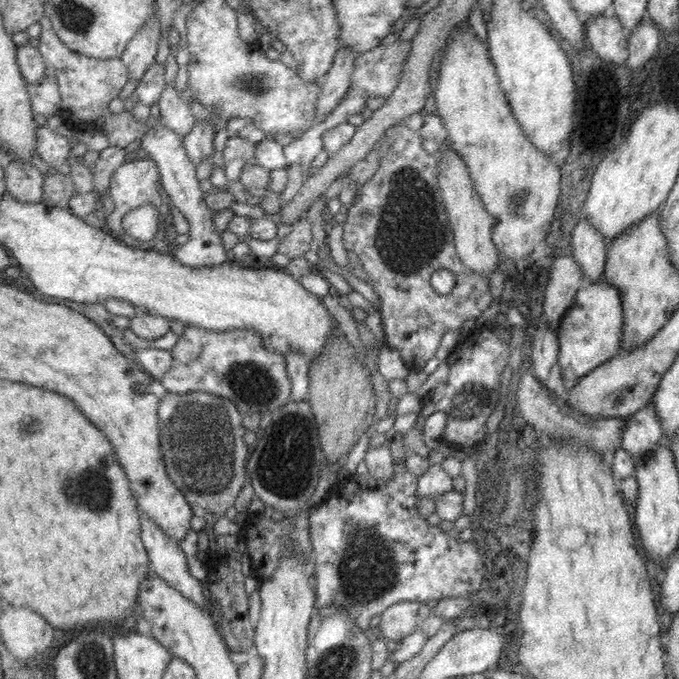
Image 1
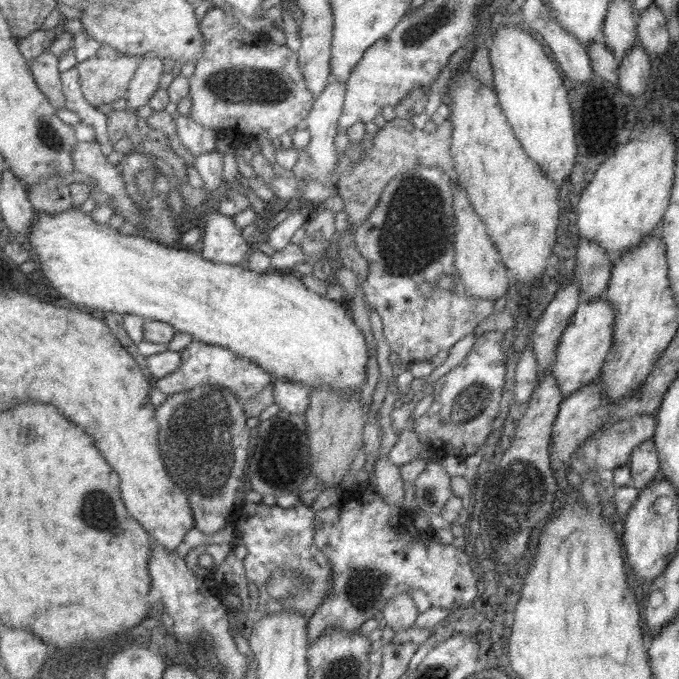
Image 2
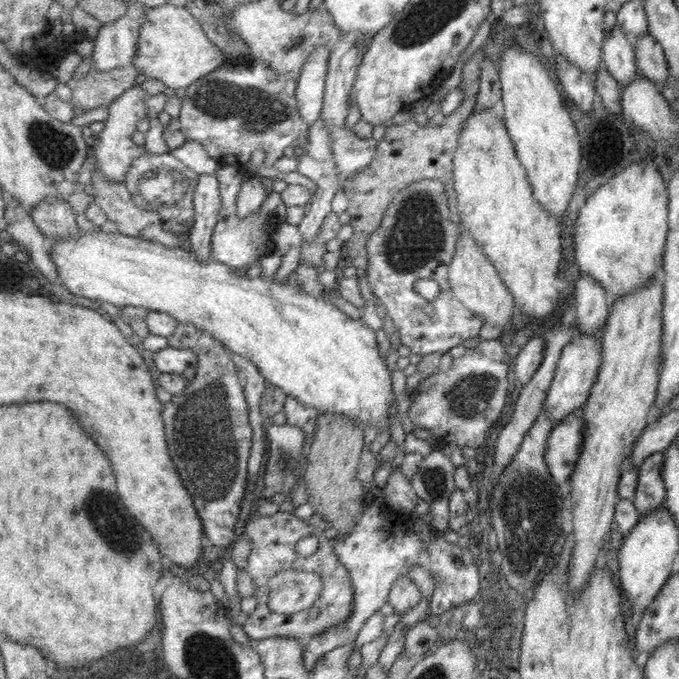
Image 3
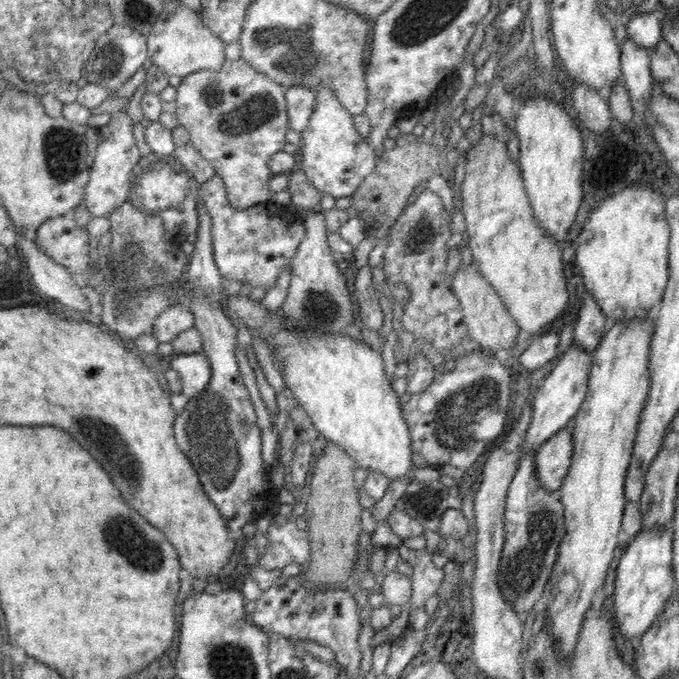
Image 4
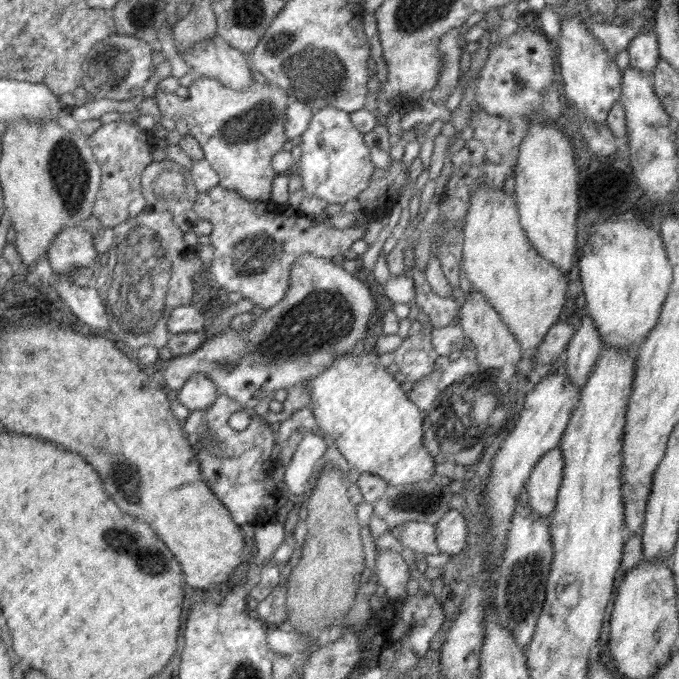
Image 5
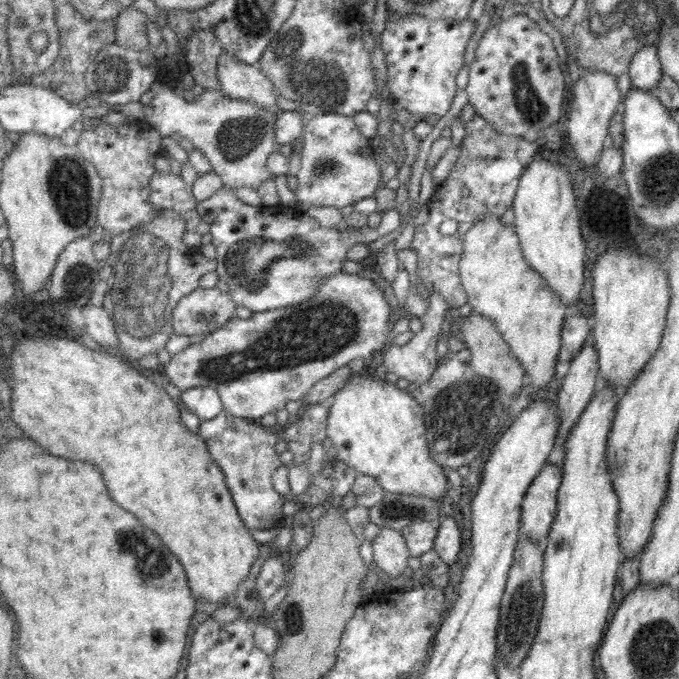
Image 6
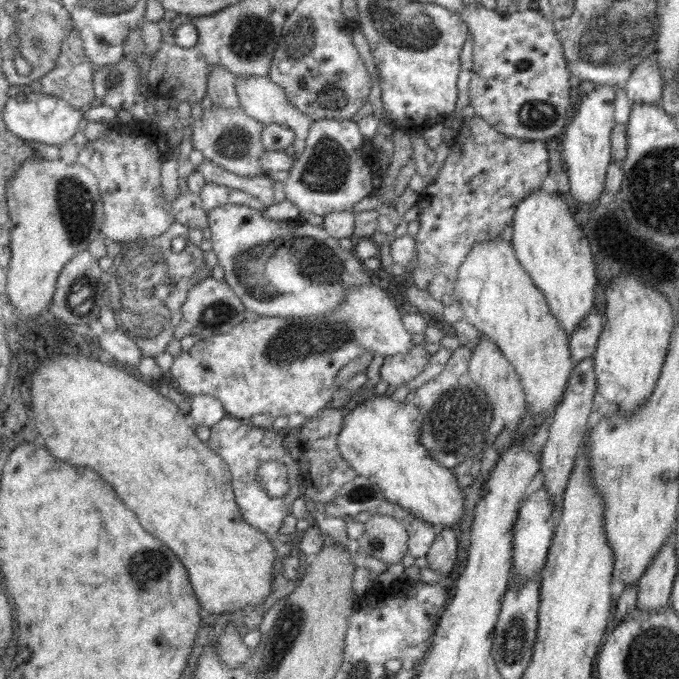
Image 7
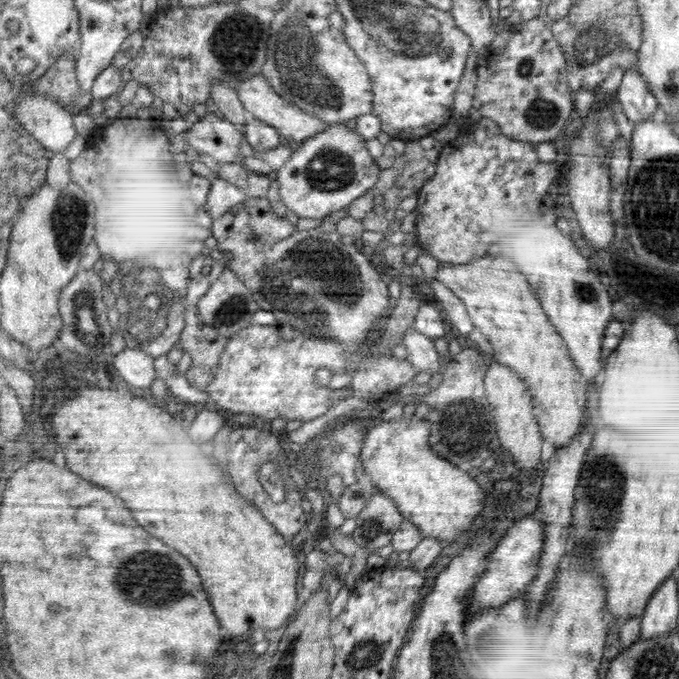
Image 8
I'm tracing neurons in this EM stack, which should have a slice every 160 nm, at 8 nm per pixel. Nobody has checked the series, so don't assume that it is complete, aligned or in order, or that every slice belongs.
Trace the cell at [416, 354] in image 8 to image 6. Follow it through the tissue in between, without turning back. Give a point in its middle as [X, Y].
[256, 364]

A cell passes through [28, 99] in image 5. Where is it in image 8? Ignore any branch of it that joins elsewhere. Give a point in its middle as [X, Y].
[39, 114]

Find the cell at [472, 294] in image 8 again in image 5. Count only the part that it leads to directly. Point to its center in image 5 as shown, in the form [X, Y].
[528, 293]

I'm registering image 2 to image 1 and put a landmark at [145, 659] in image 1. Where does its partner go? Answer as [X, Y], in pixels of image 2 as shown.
[136, 659]

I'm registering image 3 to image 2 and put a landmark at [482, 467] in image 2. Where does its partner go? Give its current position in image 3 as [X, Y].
[487, 457]

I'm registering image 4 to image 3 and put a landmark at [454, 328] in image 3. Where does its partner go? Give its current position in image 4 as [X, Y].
[453, 338]

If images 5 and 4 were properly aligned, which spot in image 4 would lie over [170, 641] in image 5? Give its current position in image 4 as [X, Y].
[174, 645]

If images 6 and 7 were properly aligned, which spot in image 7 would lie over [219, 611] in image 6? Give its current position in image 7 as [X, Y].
[219, 611]

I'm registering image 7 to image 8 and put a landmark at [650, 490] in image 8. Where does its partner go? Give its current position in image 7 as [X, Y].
[640, 491]

